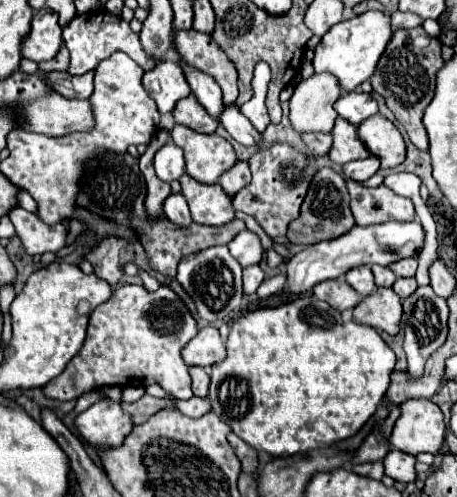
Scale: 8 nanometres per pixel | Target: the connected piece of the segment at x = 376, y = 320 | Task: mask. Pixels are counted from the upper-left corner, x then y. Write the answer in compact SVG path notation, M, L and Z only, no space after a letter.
M377 288L377 292L355 306L353 318L395 336L401 326L401 298L395 296L393 288Z

